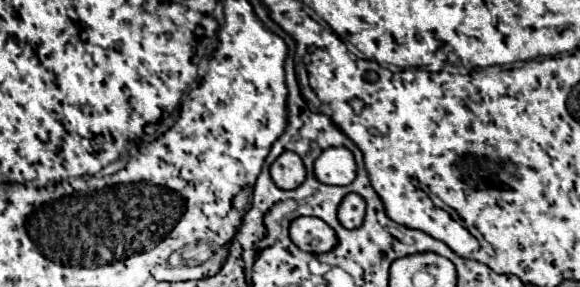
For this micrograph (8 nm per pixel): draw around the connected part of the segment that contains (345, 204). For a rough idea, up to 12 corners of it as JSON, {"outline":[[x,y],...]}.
{"outline":[[348,193],[338,207],[338,219],[346,229],[364,221],[364,199]]}

